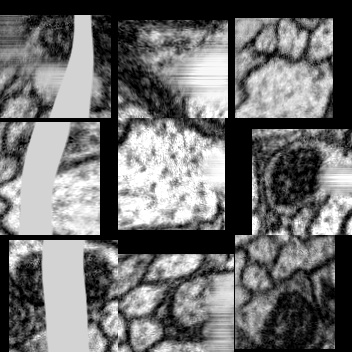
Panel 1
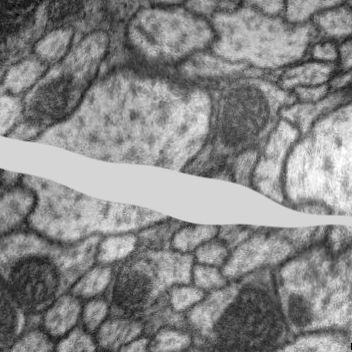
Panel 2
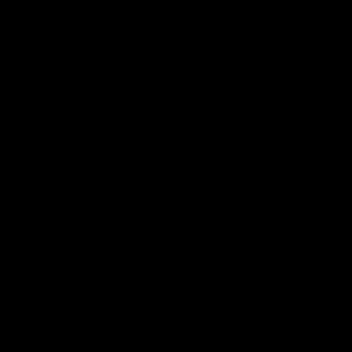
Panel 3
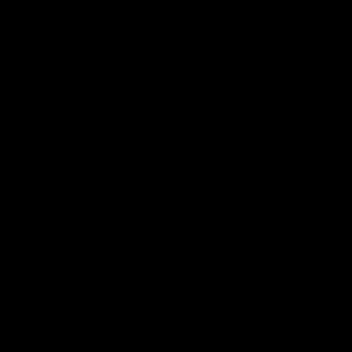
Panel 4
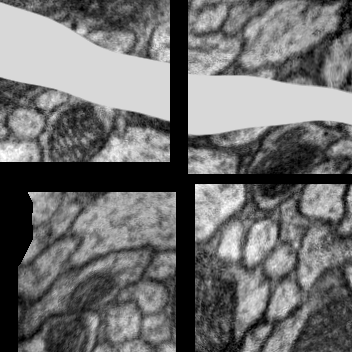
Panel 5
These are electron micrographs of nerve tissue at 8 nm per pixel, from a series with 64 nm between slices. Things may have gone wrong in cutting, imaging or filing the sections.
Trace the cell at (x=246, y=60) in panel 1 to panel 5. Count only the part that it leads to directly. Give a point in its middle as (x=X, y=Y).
(x=239, y=14)

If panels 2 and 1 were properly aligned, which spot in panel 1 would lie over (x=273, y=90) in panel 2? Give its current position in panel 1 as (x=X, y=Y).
(x=326, y=156)

